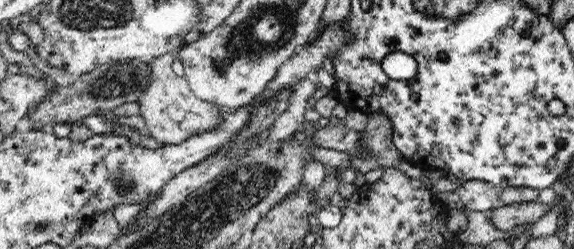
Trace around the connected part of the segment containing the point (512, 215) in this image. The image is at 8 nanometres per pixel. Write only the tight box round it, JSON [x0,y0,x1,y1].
[490,200,551,231]

